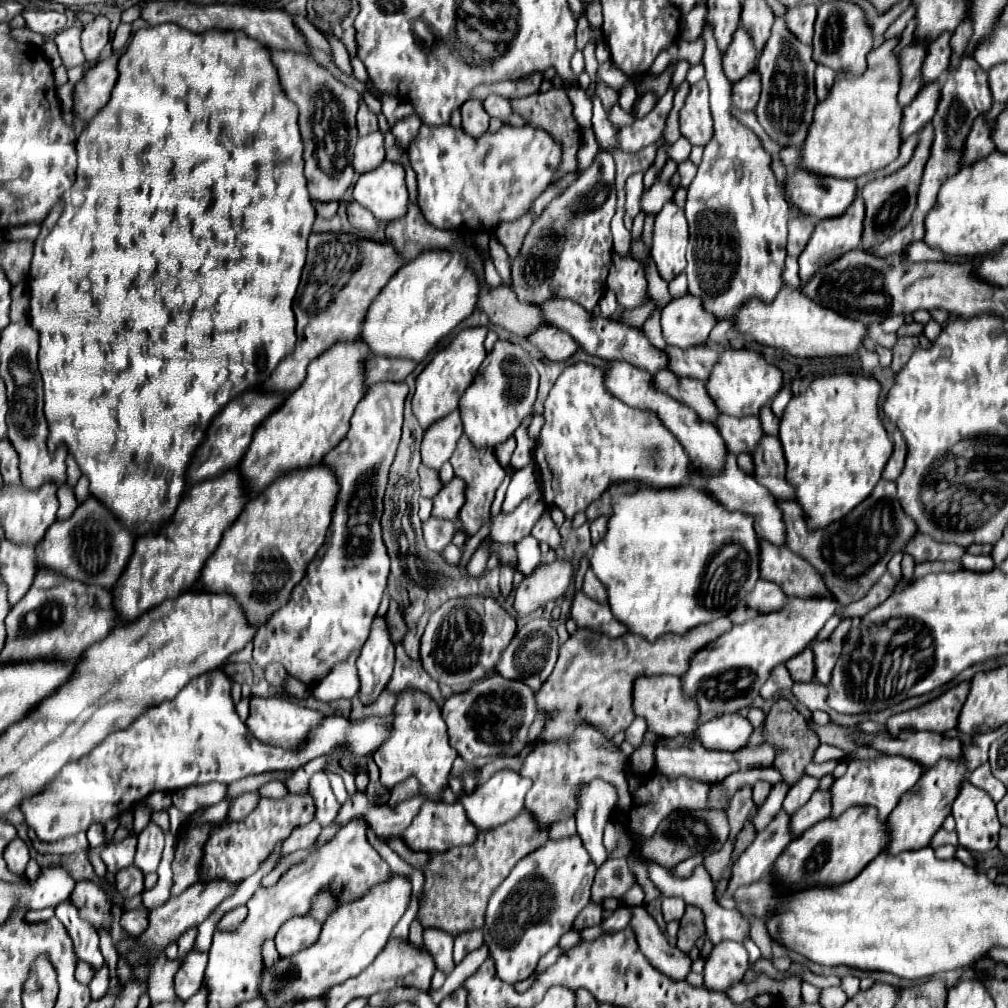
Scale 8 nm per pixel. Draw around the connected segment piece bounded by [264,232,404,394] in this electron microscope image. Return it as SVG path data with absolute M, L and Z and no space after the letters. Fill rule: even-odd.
M312 232L308 238L306 266L302 272L298 294L294 298L298 342L294 352L272 372L264 388L272 394L292 392L304 380L310 360L314 360L334 344L354 342L360 336L360 322L368 306L402 264L402 258L388 242L378 244L354 234ZM324 292L328 292L328 296L324 296Z

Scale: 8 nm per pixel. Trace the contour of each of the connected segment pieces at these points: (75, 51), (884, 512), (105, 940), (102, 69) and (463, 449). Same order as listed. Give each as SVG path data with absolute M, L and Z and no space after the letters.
M70 26L70 28L64 28L62 32L58 32L54 38L60 58L66 68L84 64L84 60L86 60L82 56L82 48L80 48L80 34L82 34L82 26Z
M880 480L874 492L850 512L838 520L838 524L830 524L830 528L818 528L818 532L810 532L806 528L806 516L802 516L802 508L798 502L780 502L778 506L784 512L788 540L786 546L800 554L806 562L810 562L826 580L826 586L832 590L838 602L850 604L866 596L866 592L878 582L878 578L886 572L886 564L896 552L902 552L906 544L918 534L918 526L896 500L896 482Z
M103 929L99 930L98 934L100 938L99 947L105 959L105 963L108 964L110 970L110 986L108 992L113 992L116 989L116 986L119 985L119 979L116 972L119 955L112 943L111 935Z
M116 56L100 60L94 68L90 68L82 80L74 86L74 116L88 122L110 98L112 86L116 82Z
M464 434L458 440L458 446L456 446L456 450L454 450L452 458L450 458L450 464L454 468L454 474L466 482L466 502L464 502L464 506L458 512L458 520L462 522L464 532L472 536L472 534L476 534L480 530L480 526L484 522L488 522L490 504L494 500L494 492L502 484L506 472L498 464L492 448L474 448L474 444L470 444L470 440L466 440Z

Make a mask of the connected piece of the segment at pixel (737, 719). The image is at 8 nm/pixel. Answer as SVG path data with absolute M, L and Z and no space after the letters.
M728 714L700 724L698 730L694 732L694 738L702 740L706 748L734 752L746 746L750 732L752 732L752 724L744 716Z

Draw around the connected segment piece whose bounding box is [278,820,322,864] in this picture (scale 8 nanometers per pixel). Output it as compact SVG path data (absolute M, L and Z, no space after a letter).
M317 820L297 828L298 829L294 829L290 837L284 841L278 864L293 852L306 849L313 845L322 830Z

